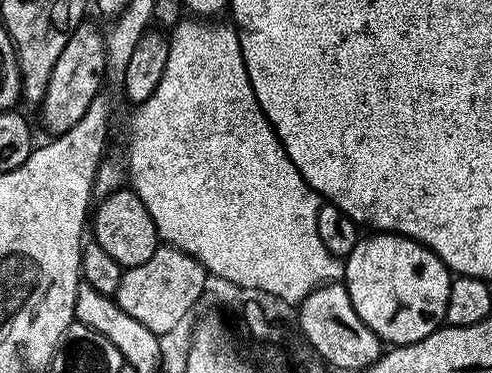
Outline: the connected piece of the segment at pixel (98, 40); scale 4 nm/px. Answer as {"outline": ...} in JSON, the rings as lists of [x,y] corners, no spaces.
{"outline":[[[85,19],[73,31],[73,35],[69,35],[69,43],[65,43],[65,51],[61,51],[57,64],[53,67],[53,75],[49,75],[45,106],[47,105],[47,129],[51,135],[69,131],[69,127],[79,122],[81,115],[89,111],[89,103],[100,96],[99,84],[108,73],[104,30],[99,30],[91,19]]]}

